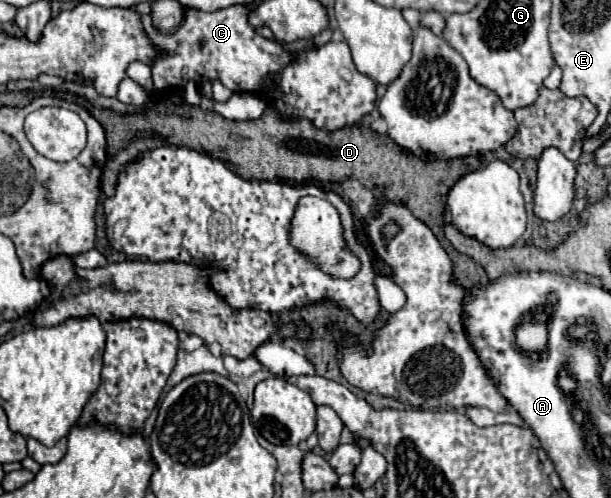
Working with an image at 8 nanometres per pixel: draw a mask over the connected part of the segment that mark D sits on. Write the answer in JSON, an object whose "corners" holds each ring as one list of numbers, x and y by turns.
{"corners":[[157,102,151,104,145,114,125,114,125,116,117,116,111,110,93,108,91,104,85,106,101,122,107,136,107,152,111,156,121,148,125,148,133,140,133,136,145,138,151,134,175,146,179,144,193,146,213,158,225,160,227,164,233,158,233,172,249,180,277,178,277,180,293,180,299,184,309,180,327,184,327,182,345,182,349,178,357,178,377,196,387,196,393,202,405,204,413,216,423,220,433,230,441,246,451,256,455,268,455,280,461,286,475,288,475,286,487,286,489,282,485,270,479,264,475,264,469,256,459,254,443,236,443,226,445,226,443,214,447,204,445,202,447,192,455,186,455,182,461,176,481,168,481,160,477,156,455,158,455,160,421,160,411,152,401,150,389,136,379,136,377,132,371,132,369,126,357,124,337,132,325,132,325,130,317,130,309,120,281,118,273,108,269,108,257,120,233,122,219,116,217,112,201,110,199,106,171,104,171,102,169,102,169,110,167,104]]}

